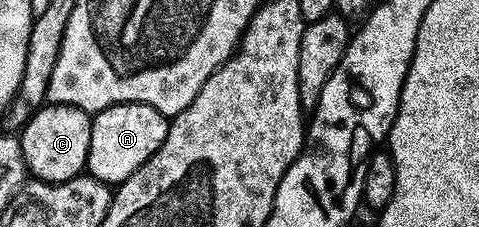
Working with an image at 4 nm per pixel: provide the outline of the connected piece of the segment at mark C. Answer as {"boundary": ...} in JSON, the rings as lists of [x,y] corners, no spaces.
{"boundary":[[[45,105],[19,135],[24,162],[33,179],[42,182],[69,182],[87,171],[93,115],[73,106]]]}

